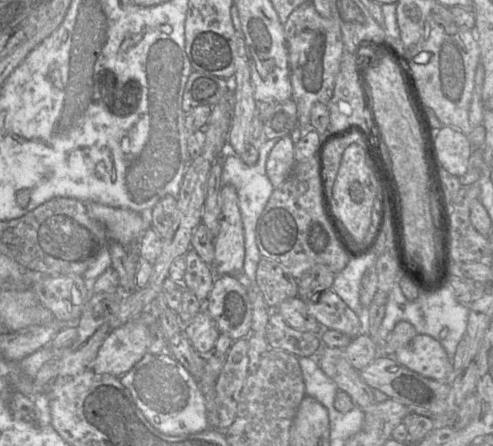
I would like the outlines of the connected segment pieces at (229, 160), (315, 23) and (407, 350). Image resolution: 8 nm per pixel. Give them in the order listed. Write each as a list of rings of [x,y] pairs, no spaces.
[[[278,138],[267,139],[259,146],[259,158],[254,165],[247,165],[238,155],[232,151],[228,151],[228,148],[223,161],[223,169],[221,175],[222,186],[225,184],[232,184],[235,186],[238,194],[245,241],[245,258],[242,274],[246,281],[250,284],[256,284],[256,271],[258,263],[262,257],[256,243],[257,223],[275,189],[267,175],[266,162],[270,151],[278,142],[278,140]]]
[[[306,1],[295,8],[283,25],[288,51],[288,65],[292,86],[292,99],[296,103],[299,126],[310,126],[310,111],[314,103],[327,104],[333,96],[335,79],[340,70],[344,44],[338,24],[331,17],[321,16],[312,1]]]
[[[417,334],[393,356],[408,369],[437,381],[449,381],[454,374],[445,349],[429,335]]]

